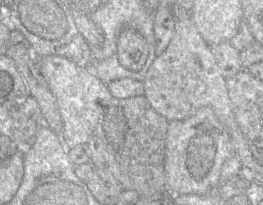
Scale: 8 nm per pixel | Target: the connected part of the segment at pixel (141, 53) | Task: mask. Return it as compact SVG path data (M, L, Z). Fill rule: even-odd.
M124 26L117 37L116 57L130 71L139 71L148 58L146 40L132 27Z

